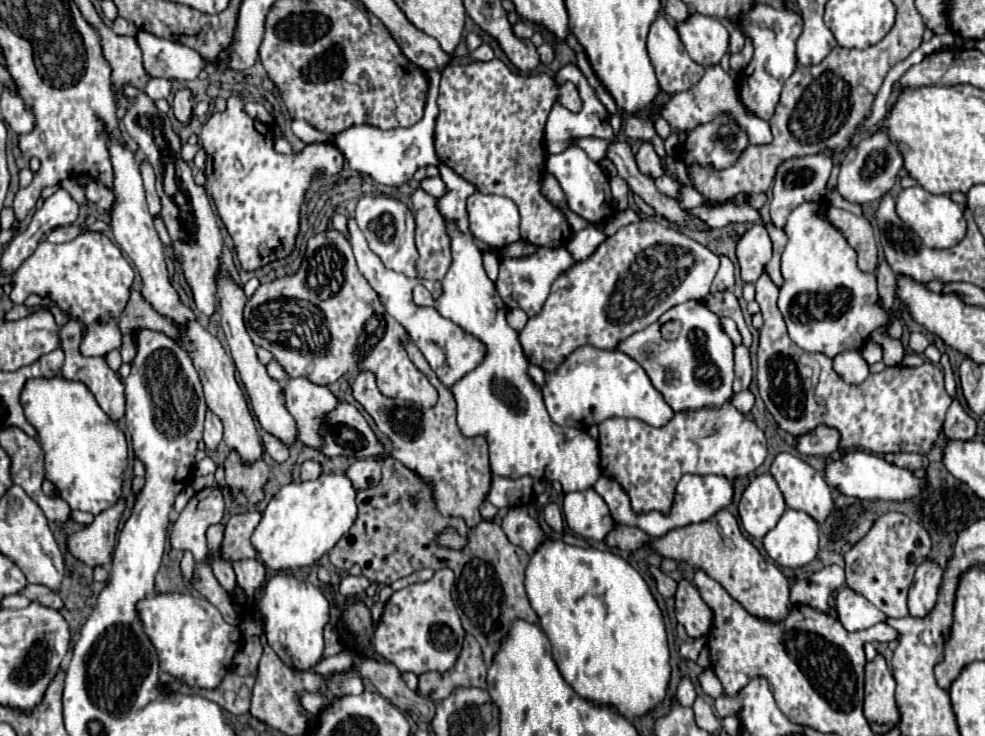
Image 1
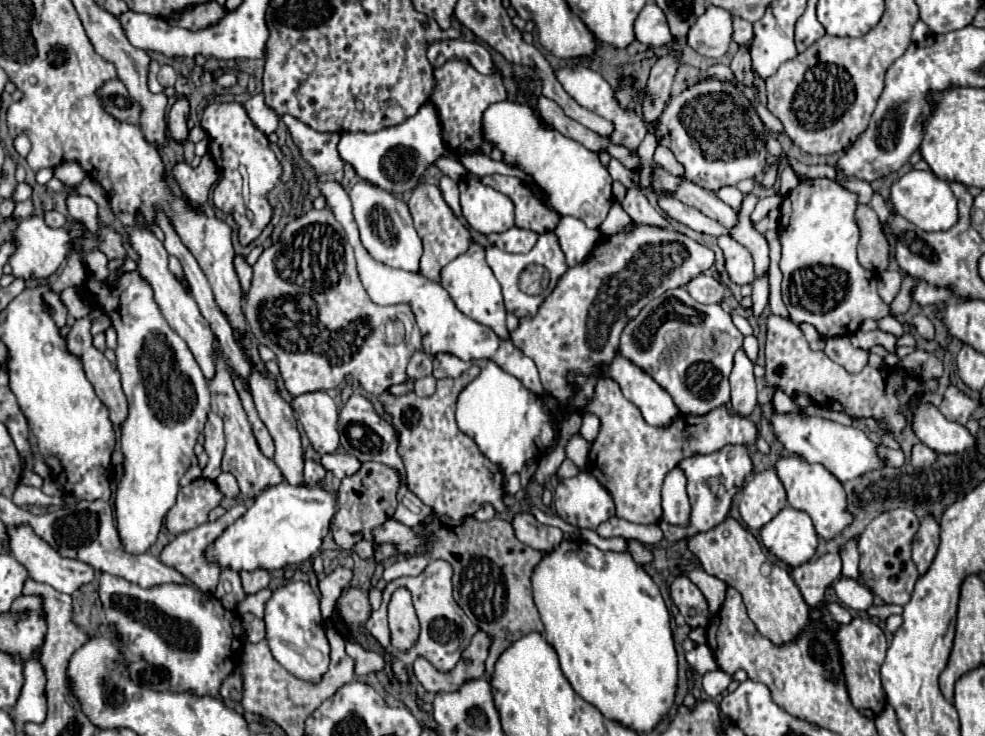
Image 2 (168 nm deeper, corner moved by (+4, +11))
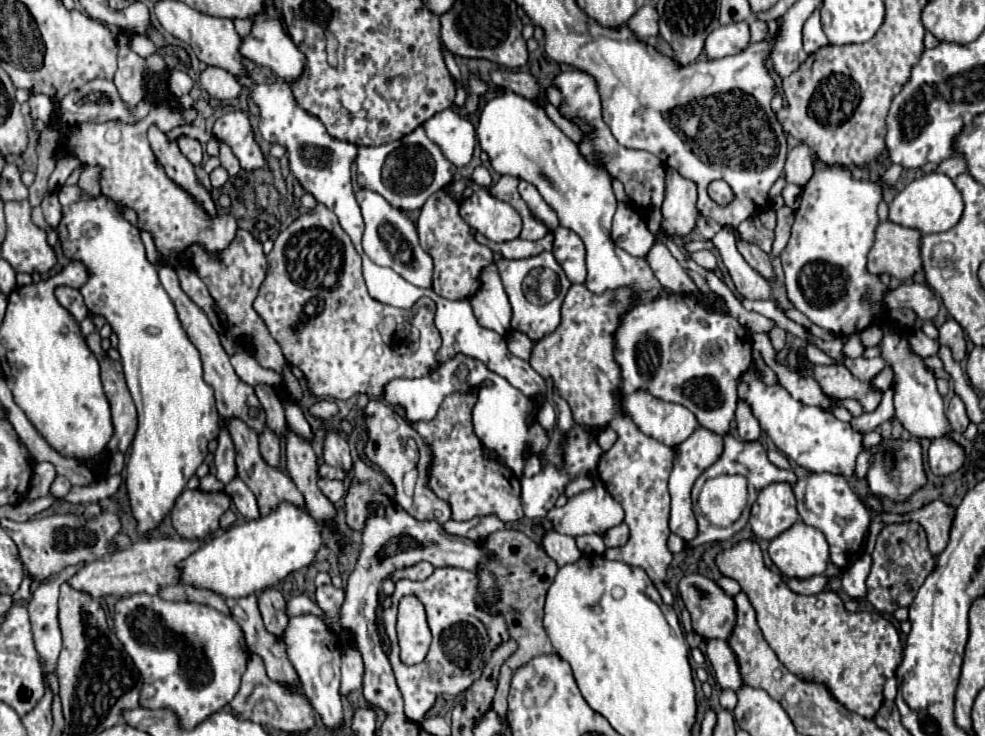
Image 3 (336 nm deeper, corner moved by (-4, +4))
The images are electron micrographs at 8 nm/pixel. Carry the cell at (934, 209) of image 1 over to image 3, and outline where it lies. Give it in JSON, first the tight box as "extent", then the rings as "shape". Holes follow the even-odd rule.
{"extent":[892,173,964,233],"shape":[[[928,173],[912,181],[904,191],[900,191],[894,197],[892,203],[900,209],[900,225],[918,229],[922,233],[942,233],[952,229],[960,221],[962,209],[964,209],[960,191],[952,183],[952,179],[942,173]]]}

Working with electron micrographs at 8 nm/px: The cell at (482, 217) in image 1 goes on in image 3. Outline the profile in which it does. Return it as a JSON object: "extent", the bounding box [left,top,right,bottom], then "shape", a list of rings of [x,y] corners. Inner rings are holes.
{"extent":[460,187,522,241],"shape":[[[478,187],[470,199],[460,203],[462,219],[490,241],[512,241],[522,231],[522,219],[508,203],[492,197],[488,189]]]}

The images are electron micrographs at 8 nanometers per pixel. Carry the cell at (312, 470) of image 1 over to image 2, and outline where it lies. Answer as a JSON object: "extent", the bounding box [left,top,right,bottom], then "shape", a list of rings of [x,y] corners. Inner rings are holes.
{"extent":[304,460,326,484],"shape":[[[306,460],[306,466],[304,466],[306,484],[324,484],[324,478],[326,478],[326,470],[322,468],[322,464],[314,460]]]}

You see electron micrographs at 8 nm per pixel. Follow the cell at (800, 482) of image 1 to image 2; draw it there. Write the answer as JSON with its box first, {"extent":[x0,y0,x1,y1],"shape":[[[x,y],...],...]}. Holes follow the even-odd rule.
{"extent":[776,454,852,540],"shape":[[[792,454],[792,456],[782,458],[776,464],[776,472],[780,476],[780,482],[786,488],[788,504],[796,510],[806,512],[812,518],[814,528],[816,528],[816,532],[822,540],[832,540],[832,538],[840,536],[842,530],[852,524],[852,516],[850,516],[850,510],[848,510],[848,500],[846,500],[844,486],[822,464],[808,464],[800,456]]]}

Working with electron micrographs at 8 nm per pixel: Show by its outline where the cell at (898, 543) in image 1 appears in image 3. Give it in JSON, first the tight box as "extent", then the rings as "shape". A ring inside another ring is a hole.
{"extent":[866,521,934,613],"shape":[[[908,521],[908,523],[894,523],[886,525],[878,539],[876,549],[872,553],[872,569],[866,579],[868,595],[866,599],[880,611],[880,613],[894,613],[900,607],[910,607],[914,601],[914,595],[918,593],[918,587],[924,583],[924,579],[934,569],[934,557],[928,551],[926,531],[920,523]]]}

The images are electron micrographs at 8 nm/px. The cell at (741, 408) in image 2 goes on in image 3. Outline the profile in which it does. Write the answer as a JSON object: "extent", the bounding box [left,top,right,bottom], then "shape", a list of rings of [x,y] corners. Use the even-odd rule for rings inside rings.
{"extent":[736,401,760,441],"shape":[[[740,401],[738,403],[738,409],[736,409],[736,423],[738,423],[738,433],[744,441],[756,441],[760,437],[760,423],[758,419],[754,417],[750,405],[746,401]]]}

